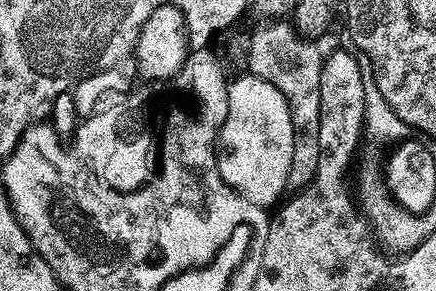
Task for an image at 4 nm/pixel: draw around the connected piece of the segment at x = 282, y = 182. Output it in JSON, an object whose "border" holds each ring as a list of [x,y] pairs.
{"border":[[[252,74],[234,77],[227,87],[227,117],[217,146],[216,166],[223,181],[256,206],[271,208],[289,186],[293,155],[294,131],[285,96],[272,83]]]}

